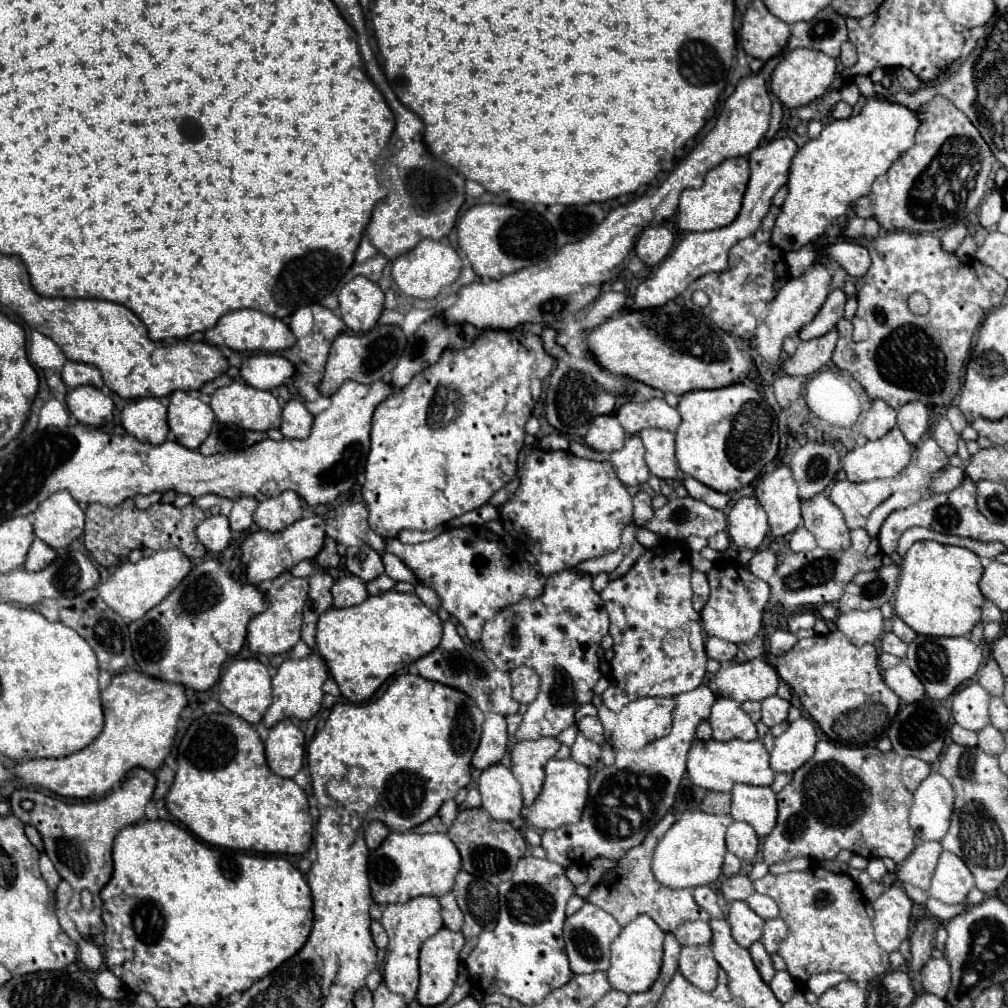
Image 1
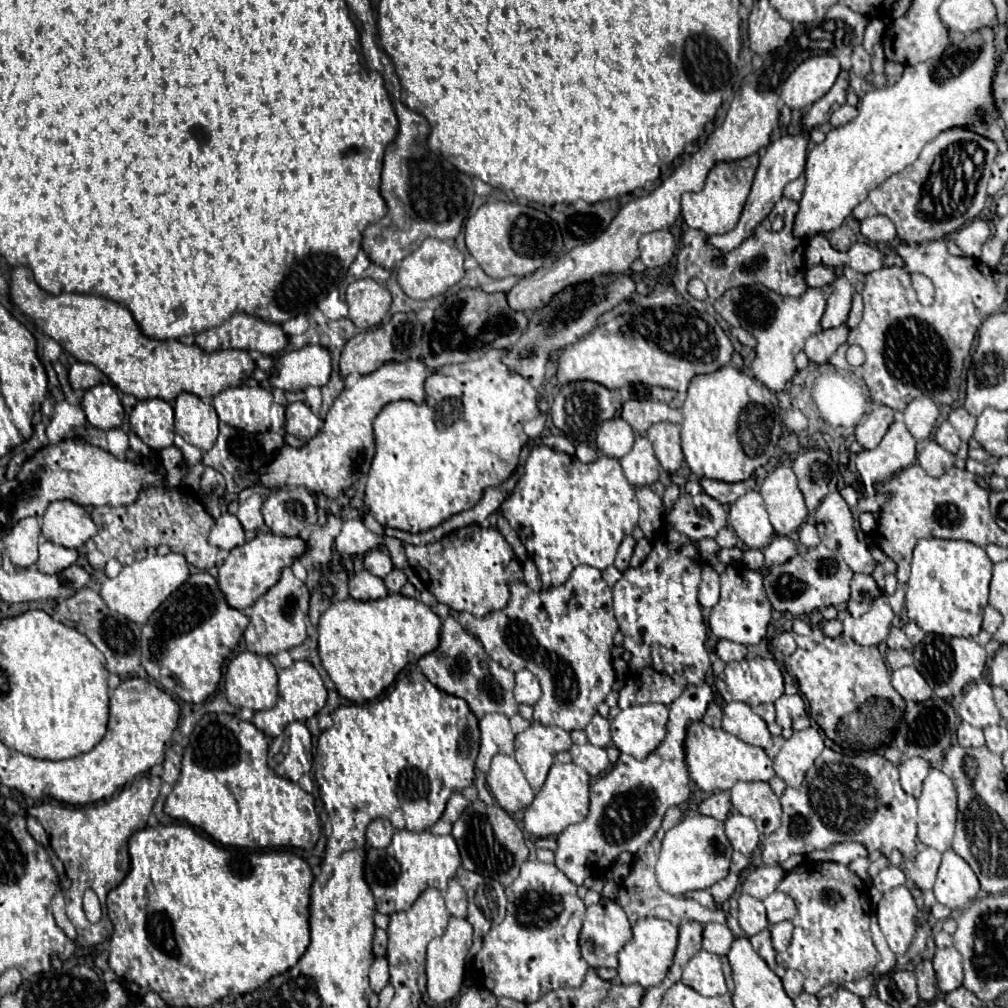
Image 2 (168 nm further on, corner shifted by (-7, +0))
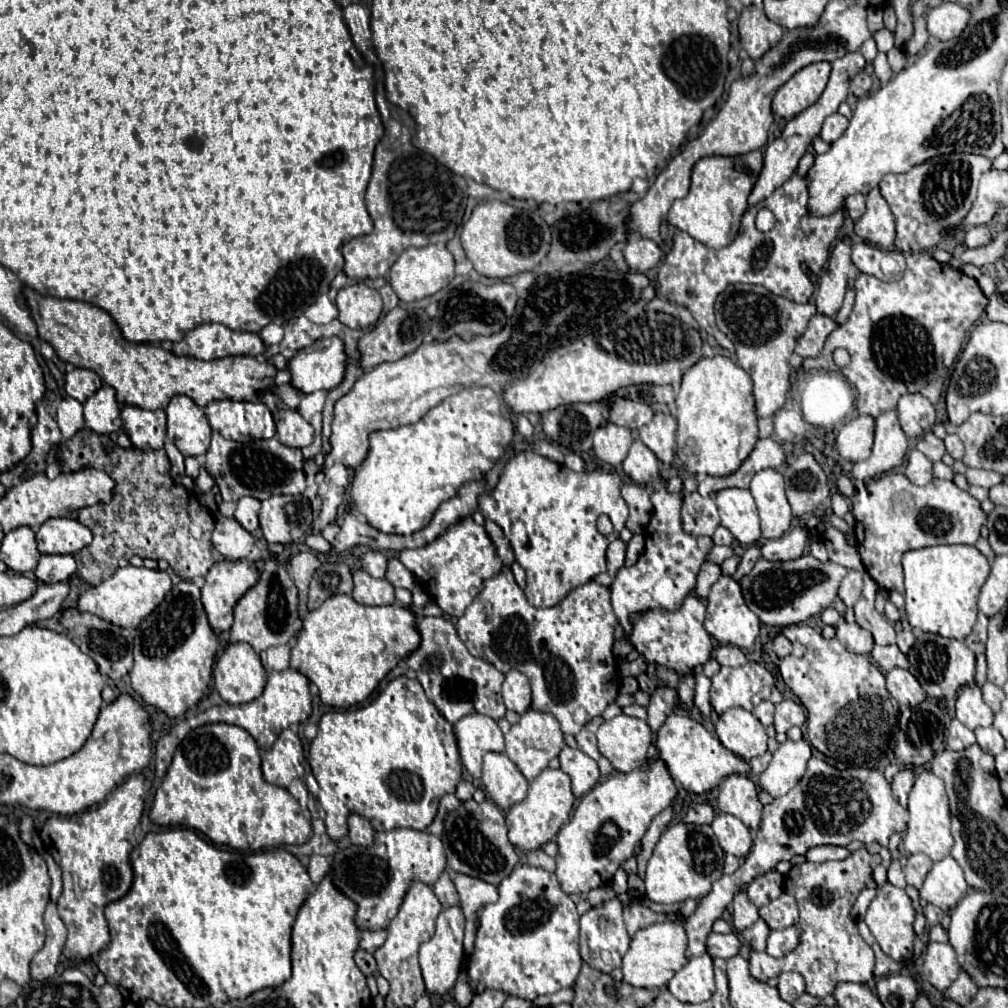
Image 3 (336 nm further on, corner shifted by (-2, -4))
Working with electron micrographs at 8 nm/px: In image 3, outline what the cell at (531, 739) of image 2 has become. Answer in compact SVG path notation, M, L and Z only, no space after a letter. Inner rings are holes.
M529 707L521 715L521 719L515 725L511 725L509 733L505 735L505 753L521 769L527 781L533 781L549 765L549 761L559 755L563 747L565 747L565 741L563 741L563 733L559 729L557 717L553 713L543 713L533 707Z

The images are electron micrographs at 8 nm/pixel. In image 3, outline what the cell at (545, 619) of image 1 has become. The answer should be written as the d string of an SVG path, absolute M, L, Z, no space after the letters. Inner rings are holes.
M503 567L501 573L483 581L481 593L465 609L465 615L457 619L455 629L471 655L487 659L501 673L507 673L511 669L521 671L531 681L533 709L553 713L559 719L563 733L577 735L581 727L593 717L601 715L619 693L619 671L613 655L613 629L617 625L617 619L611 609L609 597L609 587L587 581L585 585L573 589L559 605L537 609L527 603L523 589L513 579L511 569Z

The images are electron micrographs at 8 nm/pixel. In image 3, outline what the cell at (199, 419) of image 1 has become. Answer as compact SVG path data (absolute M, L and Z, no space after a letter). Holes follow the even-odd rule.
M175 395L167 409L167 437L183 457L201 457L211 441L211 427L201 407L187 395Z

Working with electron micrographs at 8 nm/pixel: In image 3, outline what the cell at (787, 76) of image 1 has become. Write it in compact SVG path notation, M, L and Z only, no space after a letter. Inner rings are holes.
M827 61L811 63L797 71L773 97L773 111L783 119L793 119L803 109L813 105L823 93L831 73Z

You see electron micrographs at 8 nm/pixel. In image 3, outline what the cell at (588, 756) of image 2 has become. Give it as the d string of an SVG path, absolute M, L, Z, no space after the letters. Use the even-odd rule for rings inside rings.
M563 747L559 753L559 763L561 763L561 771L565 771L571 777L571 791L575 799L589 793L593 785L599 781L597 763L579 749Z

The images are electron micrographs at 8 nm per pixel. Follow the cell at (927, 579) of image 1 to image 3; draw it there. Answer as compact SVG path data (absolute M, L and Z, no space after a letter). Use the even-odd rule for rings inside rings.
M935 545L903 555L905 613L911 627L963 641L977 619L977 597L991 567L973 545Z

